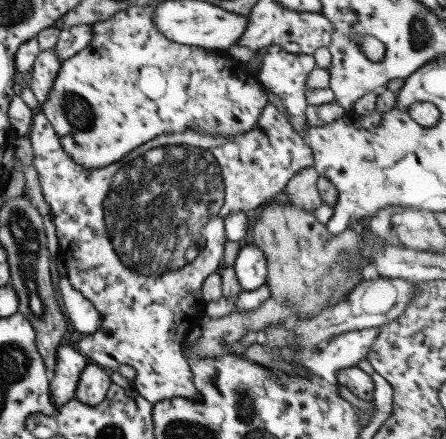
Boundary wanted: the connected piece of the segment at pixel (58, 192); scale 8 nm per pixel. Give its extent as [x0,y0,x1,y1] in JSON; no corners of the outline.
[28,104,312,404]

